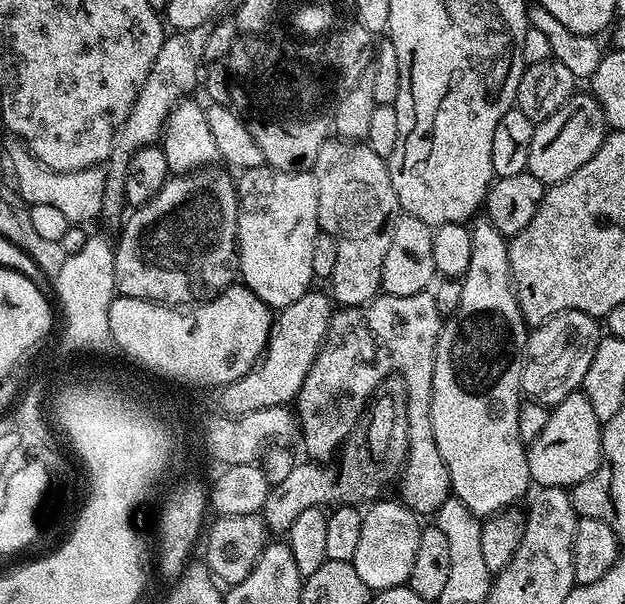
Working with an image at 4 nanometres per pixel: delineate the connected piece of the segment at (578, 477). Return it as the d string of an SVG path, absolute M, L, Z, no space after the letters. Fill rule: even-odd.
M585 392L568 394L568 398L549 409L547 422L539 436L529 443L526 457L531 481L543 488L570 490L575 484L585 484L589 476L597 473L603 463L602 424L593 413Z

